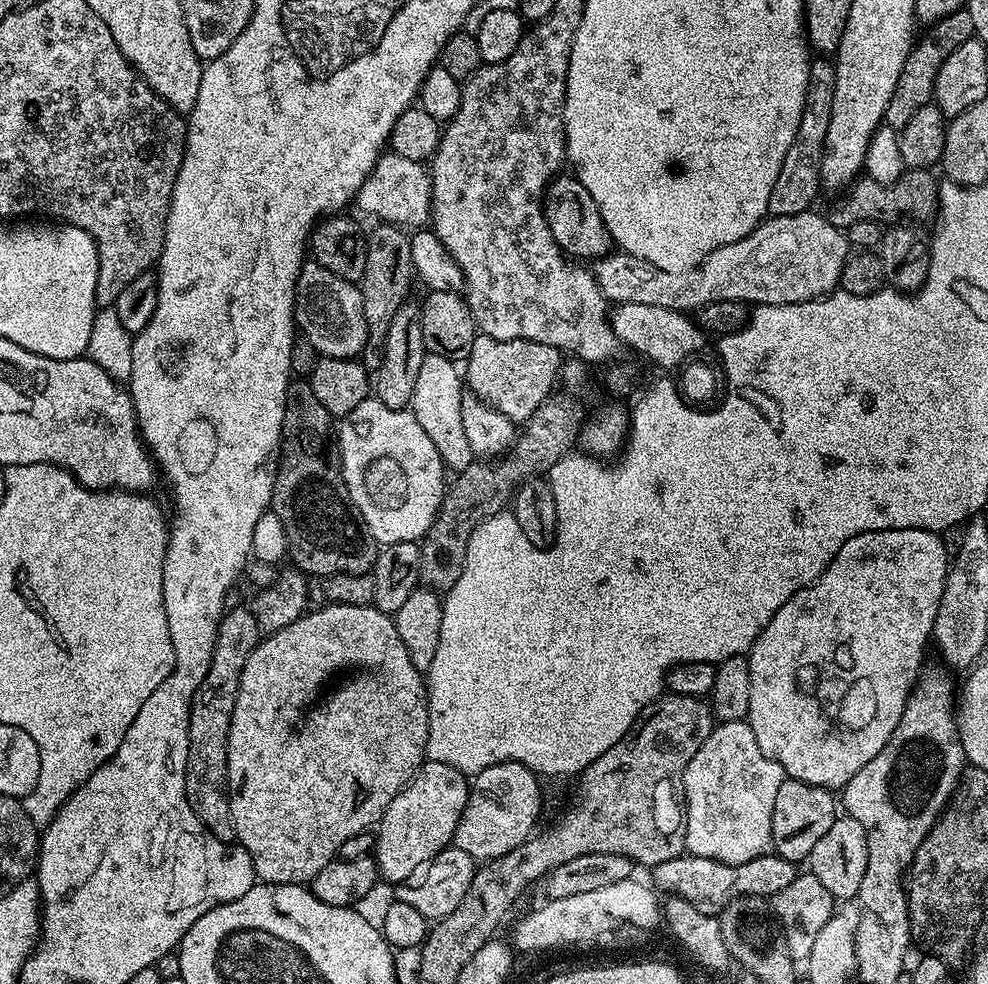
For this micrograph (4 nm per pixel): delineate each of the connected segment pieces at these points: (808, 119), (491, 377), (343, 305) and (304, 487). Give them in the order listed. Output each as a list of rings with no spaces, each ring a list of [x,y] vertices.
[[[813,59],[808,66],[808,89],[806,90],[804,109],[801,112],[801,121],[798,122],[798,132],[790,150],[786,150],[782,170],[778,170],[778,182],[774,182],[774,190],[770,190],[768,211],[773,216],[807,212],[815,205],[812,203],[815,202],[816,195],[822,192],[820,159],[824,153],[826,130],[830,126],[836,66],[831,59],[816,59]]]
[[[480,334],[477,335],[474,346],[470,350],[466,367],[468,367],[468,372],[466,368],[467,391],[472,392],[482,402],[494,406],[494,410],[506,414],[506,418],[510,418],[514,422],[526,422],[530,418],[530,414],[534,414],[534,410],[538,410],[538,406],[542,406],[544,399],[553,395],[552,386],[556,382],[556,376],[558,380],[562,368],[562,353],[560,349],[546,346],[542,342],[499,340]]]
[[[305,262],[296,283],[296,326],[320,356],[339,360],[359,357],[367,345],[367,324],[359,287],[346,278],[338,278],[338,274],[330,274],[321,264]]]
[[[292,382],[284,403],[284,421],[280,431],[280,458],[276,466],[276,481],[272,491],[271,511],[282,518],[288,539],[288,556],[291,563],[309,577],[323,578],[334,574],[371,573],[376,565],[378,545],[370,530],[361,520],[359,512],[348,497],[348,487],[340,473],[340,461],[334,451],[334,418],[318,402],[311,383]]]

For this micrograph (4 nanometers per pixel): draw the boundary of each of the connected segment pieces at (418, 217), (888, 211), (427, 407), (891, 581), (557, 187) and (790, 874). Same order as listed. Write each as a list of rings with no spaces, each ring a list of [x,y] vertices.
[[[389,151],[381,155],[366,182],[362,182],[362,190],[358,190],[354,204],[366,215],[377,216],[377,221],[397,226],[409,224],[409,229],[416,230],[429,223],[431,202],[432,178],[429,169],[419,160],[402,158]]]
[[[908,168],[892,184],[879,184],[867,178],[857,179],[841,195],[845,195],[841,200],[834,201],[826,209],[828,221],[841,230],[846,230],[856,220],[896,222],[901,219],[900,212],[905,212],[916,220],[931,221],[937,215],[940,195],[940,184],[932,175],[933,173],[926,168]]]
[[[425,355],[422,367],[418,370],[418,378],[414,382],[414,394],[410,411],[414,418],[418,418],[418,426],[426,430],[430,442],[434,442],[434,450],[442,458],[445,469],[453,473],[460,473],[466,466],[474,462],[470,442],[466,438],[462,427],[462,398],[464,388],[462,385],[462,372],[455,363],[441,356]]]
[[[891,528],[877,532],[863,532],[842,550],[826,566],[823,574],[810,586],[798,590],[770,618],[770,622],[758,634],[752,648],[746,653],[748,669],[750,670],[750,706],[746,717],[749,726],[754,730],[754,738],[758,738],[758,746],[770,759],[777,760],[782,766],[785,777],[801,780],[814,786],[822,786],[829,790],[843,789],[844,785],[886,746],[890,734],[900,725],[904,707],[912,695],[912,689],[921,675],[920,663],[924,660],[924,647],[929,647],[932,638],[932,627],[938,614],[938,602],[942,598],[944,583],[948,577],[950,557],[944,549],[943,539],[935,532],[918,530],[917,528]]]
[[[557,175],[552,183],[544,189],[542,207],[548,229],[565,257],[575,258],[580,262],[588,262],[584,260],[595,262],[601,256],[609,255],[613,251],[612,239],[602,222],[602,216],[598,214],[596,203],[590,198],[590,192],[586,190],[586,186],[582,186],[582,182],[576,179],[575,175],[564,175]]]
[[[685,854],[678,858],[670,858],[670,862],[651,865],[650,872],[653,880],[651,883],[657,889],[669,888],[669,893],[686,898],[686,902],[690,902],[690,906],[698,906],[702,914],[719,917],[728,903],[740,896],[771,898],[778,895],[786,886],[790,886],[790,882],[794,882],[798,868],[793,861],[775,854],[754,858],[741,864],[727,864],[714,858]]]

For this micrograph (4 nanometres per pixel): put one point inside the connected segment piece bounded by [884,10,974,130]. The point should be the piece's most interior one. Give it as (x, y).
(915, 85)

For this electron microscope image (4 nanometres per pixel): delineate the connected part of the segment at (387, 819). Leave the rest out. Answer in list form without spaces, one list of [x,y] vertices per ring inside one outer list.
[[[425,759],[408,785],[396,795],[394,802],[390,802],[378,825],[380,833],[375,833],[376,867],[383,879],[385,876],[392,886],[411,881],[428,861],[452,844],[452,835],[458,826],[458,818],[462,818],[469,787],[469,777],[454,766]]]

